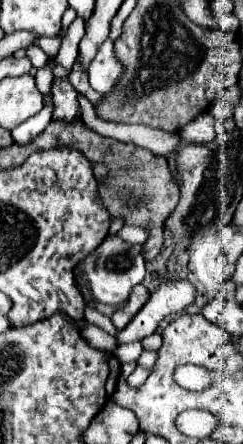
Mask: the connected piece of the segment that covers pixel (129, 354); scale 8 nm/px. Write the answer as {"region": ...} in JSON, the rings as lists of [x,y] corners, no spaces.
{"region":[[[117,344],[117,348],[113,350],[113,354],[119,358],[119,362],[135,362],[141,356],[143,348],[141,344]]]}

